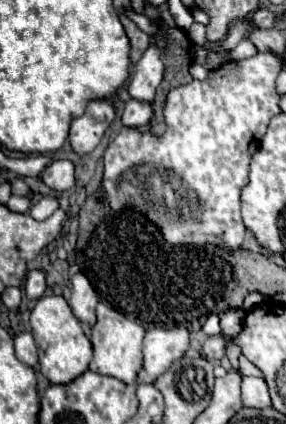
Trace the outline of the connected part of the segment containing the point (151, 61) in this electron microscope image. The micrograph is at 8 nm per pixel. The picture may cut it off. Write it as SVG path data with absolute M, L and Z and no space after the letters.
M150 44L148 50L142 54L140 62L136 62L134 66L134 76L130 80L130 96L136 100L144 100L144 102L152 102L154 100L154 92L160 84L164 66L160 60L160 50L156 50L156 44Z

